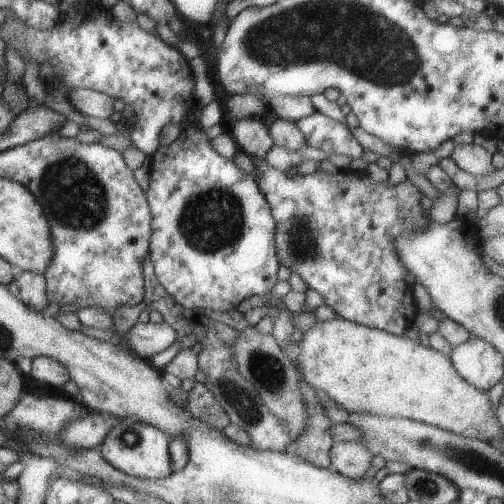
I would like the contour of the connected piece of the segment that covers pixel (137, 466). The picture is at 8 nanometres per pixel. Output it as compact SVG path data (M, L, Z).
M124 417L106 436L99 449L102 458L118 471L134 476L138 479L160 481L173 474L173 465L170 453L170 436L153 425L142 421Z

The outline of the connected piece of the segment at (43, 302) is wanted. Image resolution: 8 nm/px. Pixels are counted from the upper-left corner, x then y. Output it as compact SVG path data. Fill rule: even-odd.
M16 270L14 279L19 287L20 293L17 297L26 304L28 308L43 312L43 309L49 305L47 300L47 285L44 274L35 271Z

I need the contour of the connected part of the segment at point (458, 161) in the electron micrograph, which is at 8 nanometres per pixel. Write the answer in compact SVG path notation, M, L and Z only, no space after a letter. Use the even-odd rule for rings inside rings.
M457 144L451 160L465 172L472 175L486 175L496 169L492 166L492 155L477 144Z

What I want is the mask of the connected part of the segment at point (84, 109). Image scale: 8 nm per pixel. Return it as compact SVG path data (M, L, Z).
M72 89L69 100L74 109L84 116L109 119L114 113L114 100L102 92L91 89Z

